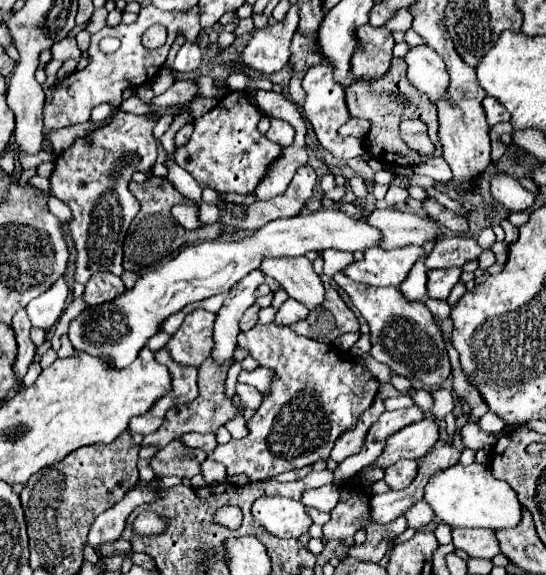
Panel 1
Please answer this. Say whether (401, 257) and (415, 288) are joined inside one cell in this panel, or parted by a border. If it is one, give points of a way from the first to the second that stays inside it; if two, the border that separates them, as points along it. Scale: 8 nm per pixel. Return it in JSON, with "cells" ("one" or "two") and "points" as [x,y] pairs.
{"cells":"two","points":[[399,287],[406,280],[408,274],[410,274],[414,264],[426,256]]}

